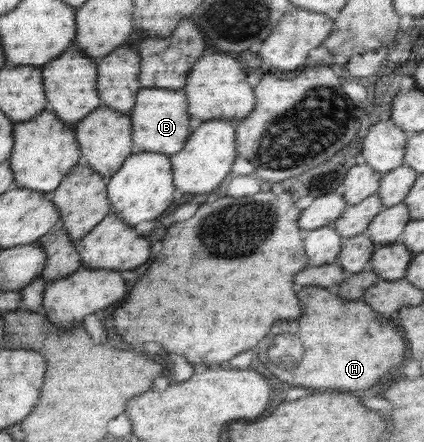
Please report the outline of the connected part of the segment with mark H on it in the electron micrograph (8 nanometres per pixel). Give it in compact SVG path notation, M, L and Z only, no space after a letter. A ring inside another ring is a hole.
M306 286L298 292L304 316L298 320L298 330L292 332L300 346L304 348L302 360L298 358L296 366L292 368L278 368L272 374L278 376L282 382L292 386L304 386L304 388L316 388L316 390L340 390L340 392L352 392L352 390L366 390L376 384L380 376L384 376L390 368L400 366L404 360L404 338L396 332L396 328L388 322L384 322L383 315L378 316L369 304L362 300L346 300L336 294L334 289L325 289L318 286Z

